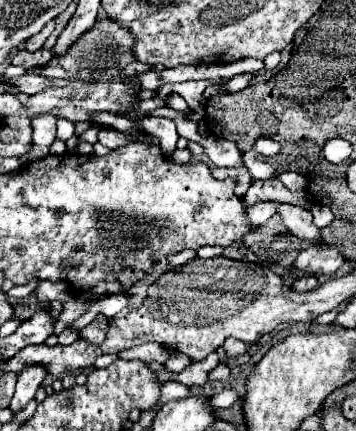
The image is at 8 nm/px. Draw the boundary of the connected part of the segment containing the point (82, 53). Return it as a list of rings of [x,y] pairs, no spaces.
[[[104,18],[102,22],[96,22],[94,28],[90,32],[86,32],[64,56],[52,56],[50,64],[40,72],[42,76],[52,76],[56,72],[56,68],[68,68],[68,78],[70,80],[96,80],[100,84],[92,84],[92,86],[78,86],[76,84],[68,84],[66,88],[48,88],[44,92],[38,92],[34,96],[30,96],[28,104],[40,104],[38,98],[68,98],[68,100],[82,100],[82,120],[88,120],[90,112],[128,112],[128,104],[134,102],[134,92],[138,90],[134,82],[130,82],[136,74],[150,70],[148,64],[142,64],[134,58],[132,54],[132,46],[134,40],[130,36],[128,30],[120,28],[118,24],[114,24],[112,20]]]

